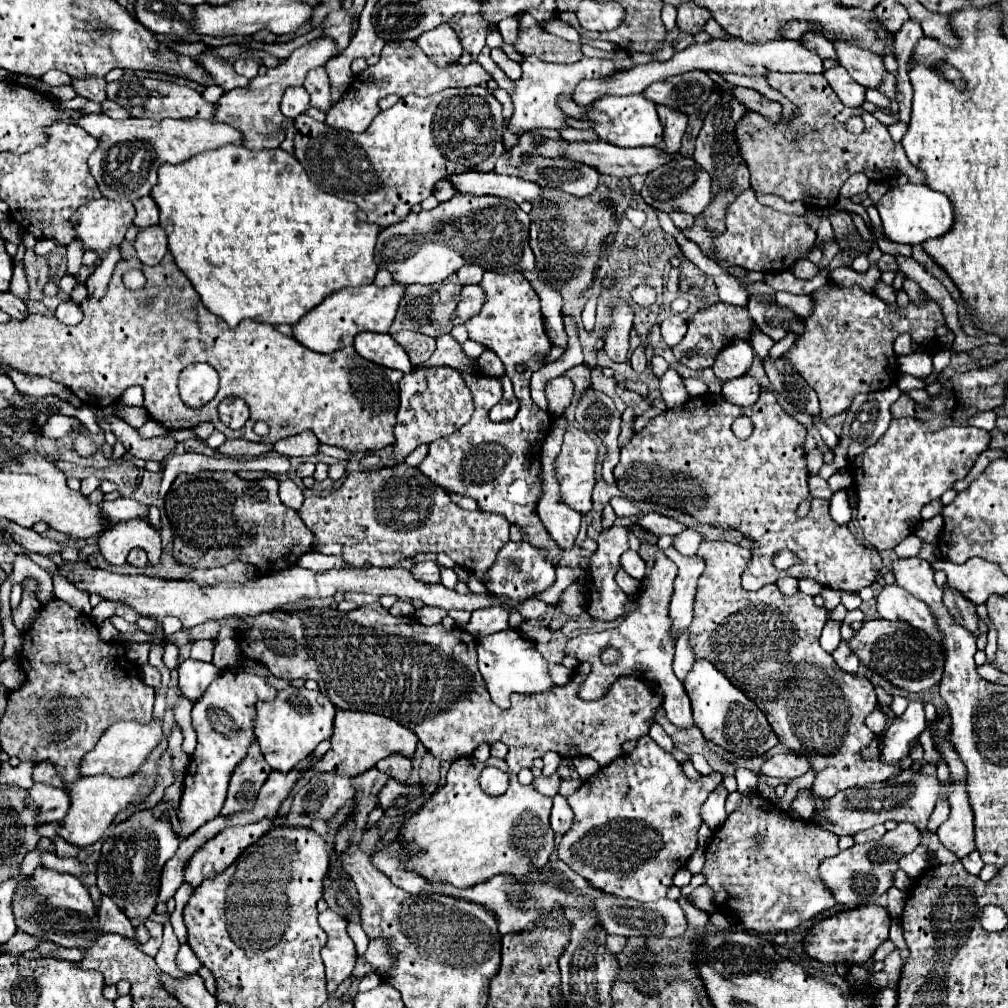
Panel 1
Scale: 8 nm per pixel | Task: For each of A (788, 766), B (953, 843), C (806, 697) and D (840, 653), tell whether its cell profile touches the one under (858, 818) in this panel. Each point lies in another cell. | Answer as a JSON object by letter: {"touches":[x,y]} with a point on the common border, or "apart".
{"A":"apart","B":{"touches":[945,846]},"C":{"touches":[861,784]},"D":"apart"}

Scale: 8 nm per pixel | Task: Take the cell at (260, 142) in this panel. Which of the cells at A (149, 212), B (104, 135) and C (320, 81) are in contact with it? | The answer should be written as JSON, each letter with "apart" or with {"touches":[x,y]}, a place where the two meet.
{"A":"apart","B":{"touches":[233,127]},"C":{"touches":[311,69]}}

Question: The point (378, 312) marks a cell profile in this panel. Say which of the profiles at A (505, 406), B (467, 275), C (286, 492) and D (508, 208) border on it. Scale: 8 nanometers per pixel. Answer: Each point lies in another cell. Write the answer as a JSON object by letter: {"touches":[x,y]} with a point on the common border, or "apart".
{"A":"apart","B":"apart","C":"apart","D":{"touches":[400,283]}}

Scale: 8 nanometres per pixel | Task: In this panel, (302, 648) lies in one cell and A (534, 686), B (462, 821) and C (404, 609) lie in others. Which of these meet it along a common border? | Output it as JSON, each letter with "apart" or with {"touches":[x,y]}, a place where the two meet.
{"A":{"touches":[511,694]},"B":{"touches":[462,757]},"C":{"touches":[399,615]}}

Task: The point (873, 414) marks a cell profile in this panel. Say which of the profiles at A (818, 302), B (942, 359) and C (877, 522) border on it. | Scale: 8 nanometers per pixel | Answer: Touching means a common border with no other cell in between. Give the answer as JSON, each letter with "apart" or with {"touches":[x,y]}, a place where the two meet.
{"A":{"touches":[865,392]},"B":"apart","C":{"touches":[870,445]}}

